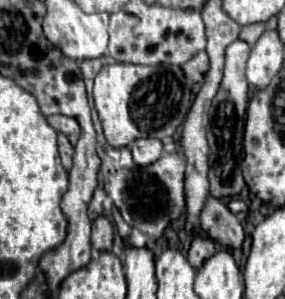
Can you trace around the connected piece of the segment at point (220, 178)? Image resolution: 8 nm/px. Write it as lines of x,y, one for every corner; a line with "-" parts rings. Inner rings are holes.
235,40
227,46
225,74
223,74
221,86
209,108
209,124
207,124
207,140
209,140
209,148
211,148
209,182
211,182
211,196
217,200
235,198
245,188
245,180
241,174
241,162
243,162
245,110
247,110
247,102
249,102
249,84
245,78
245,62
249,58
249,50
251,50
251,46
245,40

